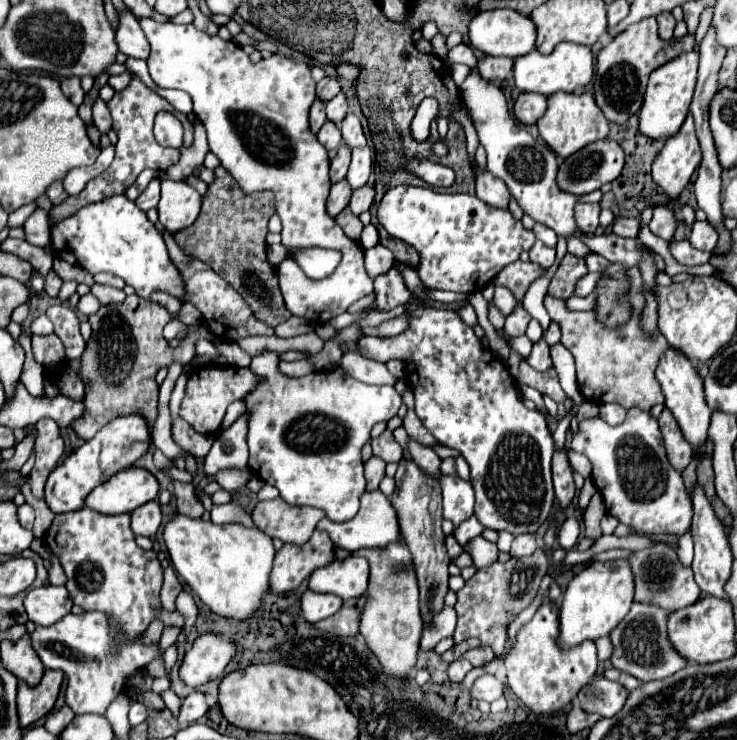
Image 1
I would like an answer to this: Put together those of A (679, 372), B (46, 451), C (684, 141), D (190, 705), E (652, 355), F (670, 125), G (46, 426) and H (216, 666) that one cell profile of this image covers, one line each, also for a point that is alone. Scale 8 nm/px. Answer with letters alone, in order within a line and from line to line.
A
B G
C
D
E
F
H

